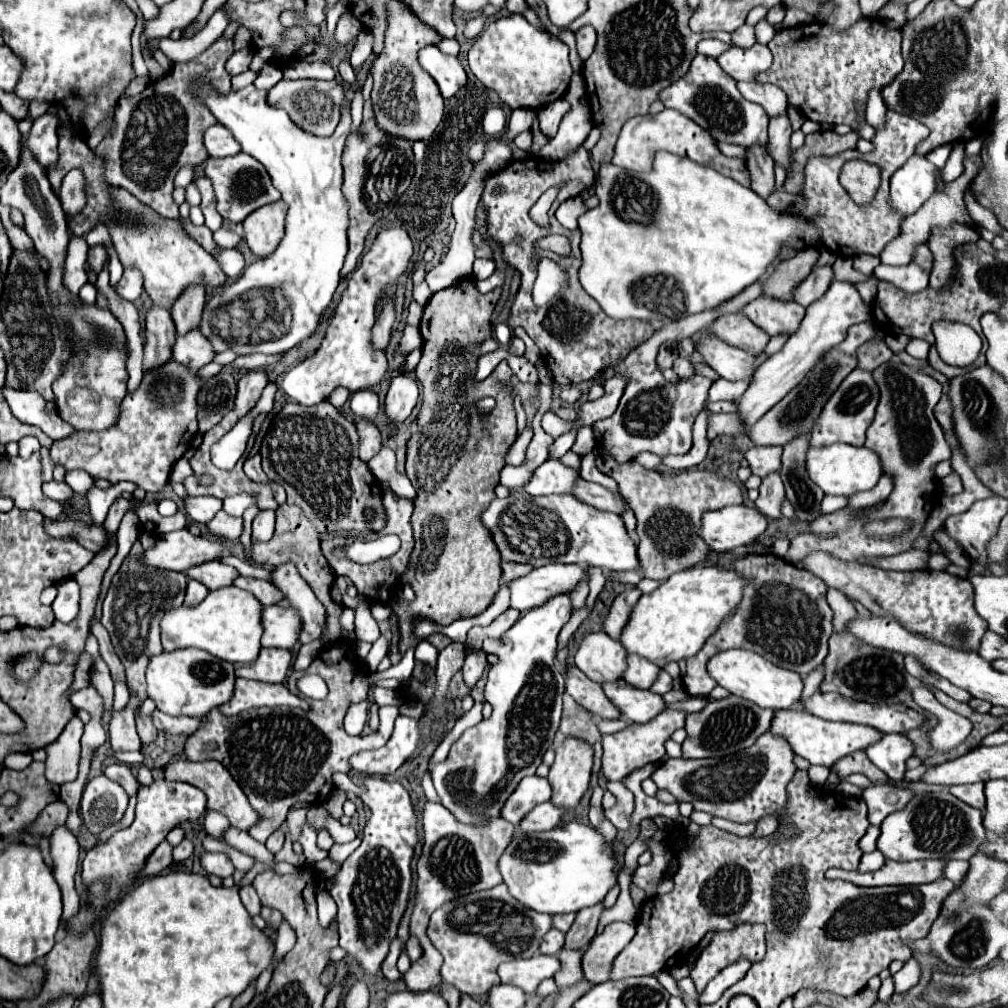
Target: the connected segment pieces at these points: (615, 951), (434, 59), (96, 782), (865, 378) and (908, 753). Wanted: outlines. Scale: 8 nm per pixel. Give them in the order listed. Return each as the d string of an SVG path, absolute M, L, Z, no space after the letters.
M612 922L600 936L594 938L590 950L582 958L582 972L586 980L600 984L610 980L610 968L622 948L634 938L636 928L626 922Z
M426 46L418 52L420 66L434 78L444 98L452 98L466 84L466 70L456 56L442 54L436 46Z
M96 776L86 784L82 792L80 816L86 830L98 836L104 828L116 824L124 816L126 806L126 792L122 792L118 784L112 784L112 780L106 780L106 776Z
M852 370L842 380L838 390L824 404L818 420L814 422L810 444L816 446L816 448L830 446L832 442L846 442L846 444L852 444L852 446L862 446L864 440L866 440L866 428L870 426L870 422L874 418L876 404L878 404L878 386L874 384L872 374Z
M884 734L884 738L866 750L868 758L888 774L894 782L900 782L908 770L906 762L914 756L914 744L904 734Z

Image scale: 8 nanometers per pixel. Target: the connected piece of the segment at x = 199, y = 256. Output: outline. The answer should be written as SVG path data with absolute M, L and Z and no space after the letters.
M112 188L112 198L122 212L138 218L136 222L110 222L108 228L112 234L114 250L124 268L136 268L142 272L144 290L156 306L170 310L188 286L202 284L206 290L216 290L228 280L216 258L208 254L198 242L188 238L178 220L162 218L150 206L134 200L134 196L130 196L130 192L126 192L124 188Z

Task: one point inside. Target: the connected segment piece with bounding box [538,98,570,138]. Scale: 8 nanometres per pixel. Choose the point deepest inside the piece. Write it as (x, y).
(549, 117)

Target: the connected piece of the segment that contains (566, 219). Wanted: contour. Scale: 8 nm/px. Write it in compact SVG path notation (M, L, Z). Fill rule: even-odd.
M580 196L572 198L572 200L566 200L560 204L560 208L556 210L556 218L562 226L570 228L570 230L576 230L578 228L578 218L582 216L582 212L586 212L588 208L584 206L584 200Z

